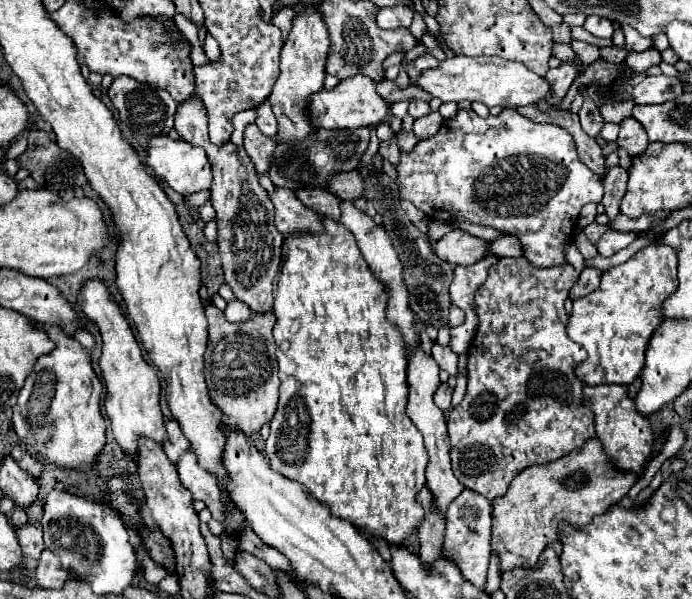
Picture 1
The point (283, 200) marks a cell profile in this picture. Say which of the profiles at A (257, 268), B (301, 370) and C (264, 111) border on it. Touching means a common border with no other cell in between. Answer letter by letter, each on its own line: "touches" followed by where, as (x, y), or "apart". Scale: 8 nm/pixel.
A: touches (274, 215)
B: touches (308, 231)
C: apart

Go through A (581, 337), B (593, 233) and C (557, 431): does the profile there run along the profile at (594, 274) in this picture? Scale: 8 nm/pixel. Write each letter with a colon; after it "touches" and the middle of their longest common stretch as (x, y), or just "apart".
A: touches (592, 291)
B: apart
C: touches (573, 285)

